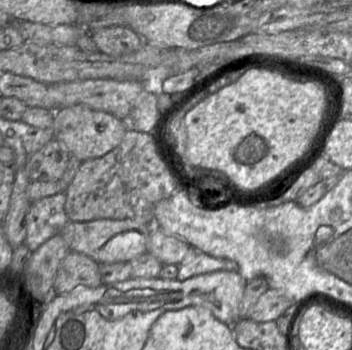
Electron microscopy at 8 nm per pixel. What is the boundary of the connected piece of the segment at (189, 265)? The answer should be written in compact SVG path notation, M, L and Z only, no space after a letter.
M192 249L190 255L179 264L176 279L184 281L193 276L219 270L238 271L238 265L232 260L215 258L206 253Z

